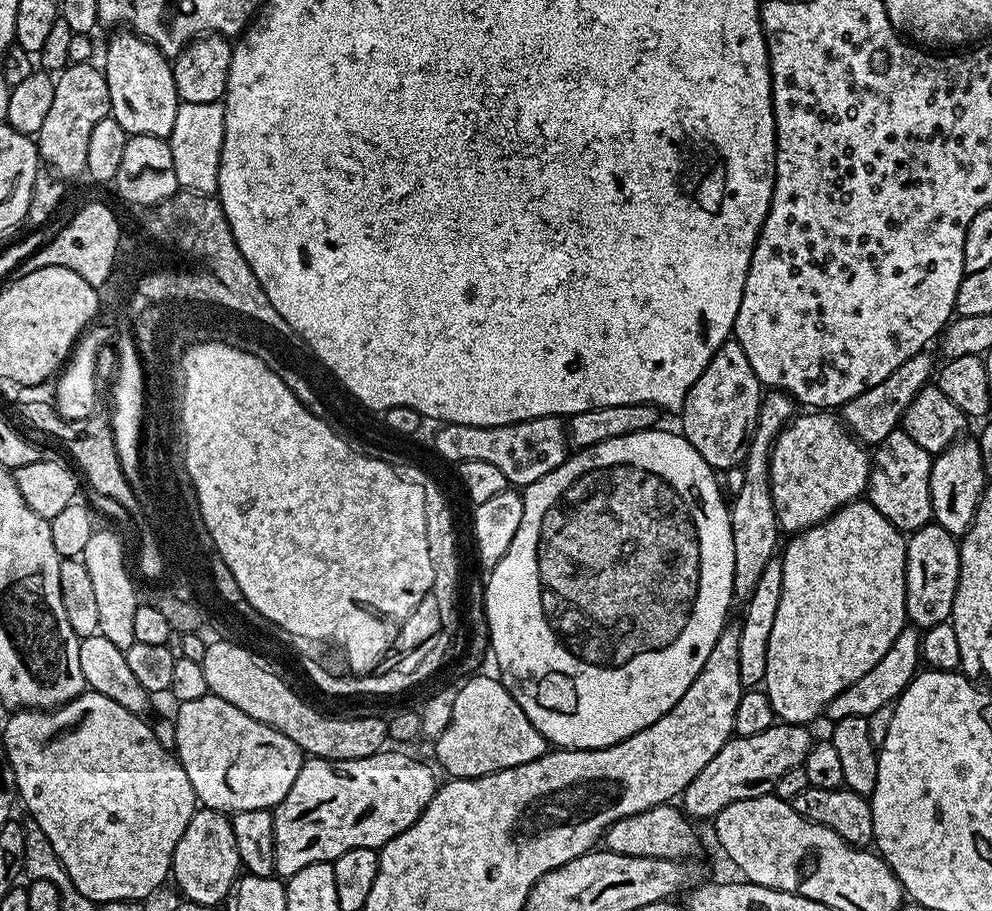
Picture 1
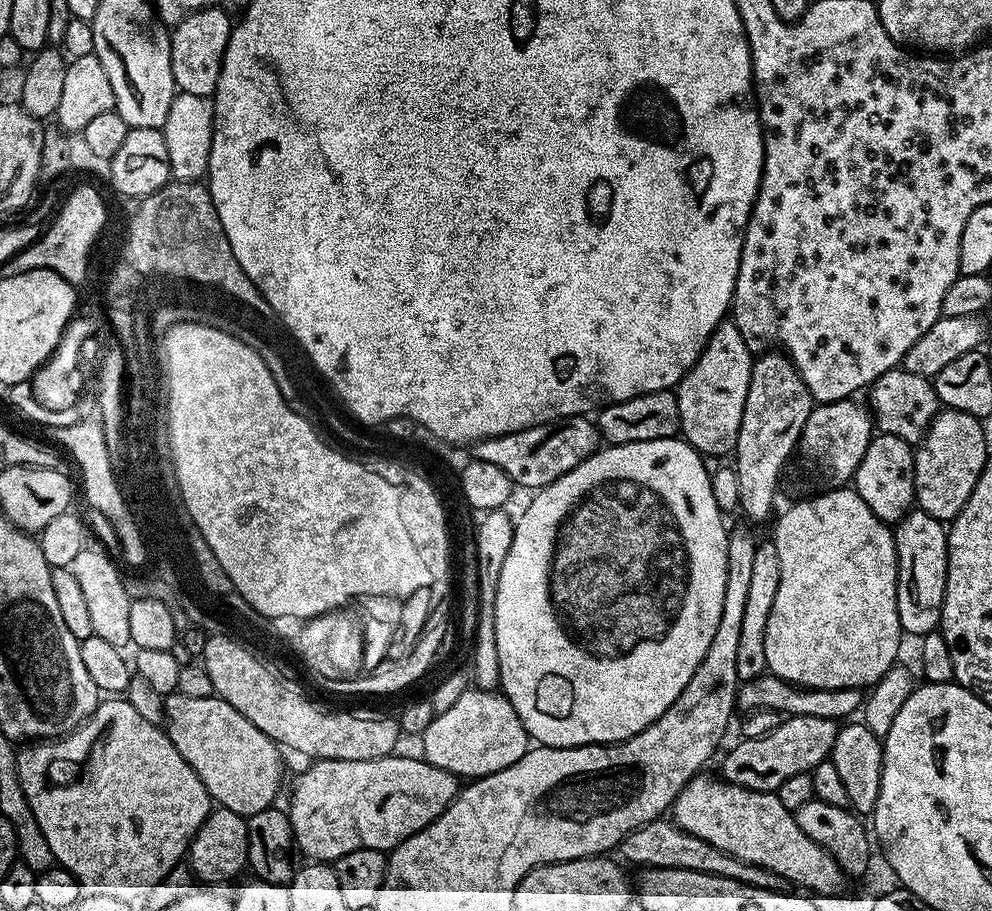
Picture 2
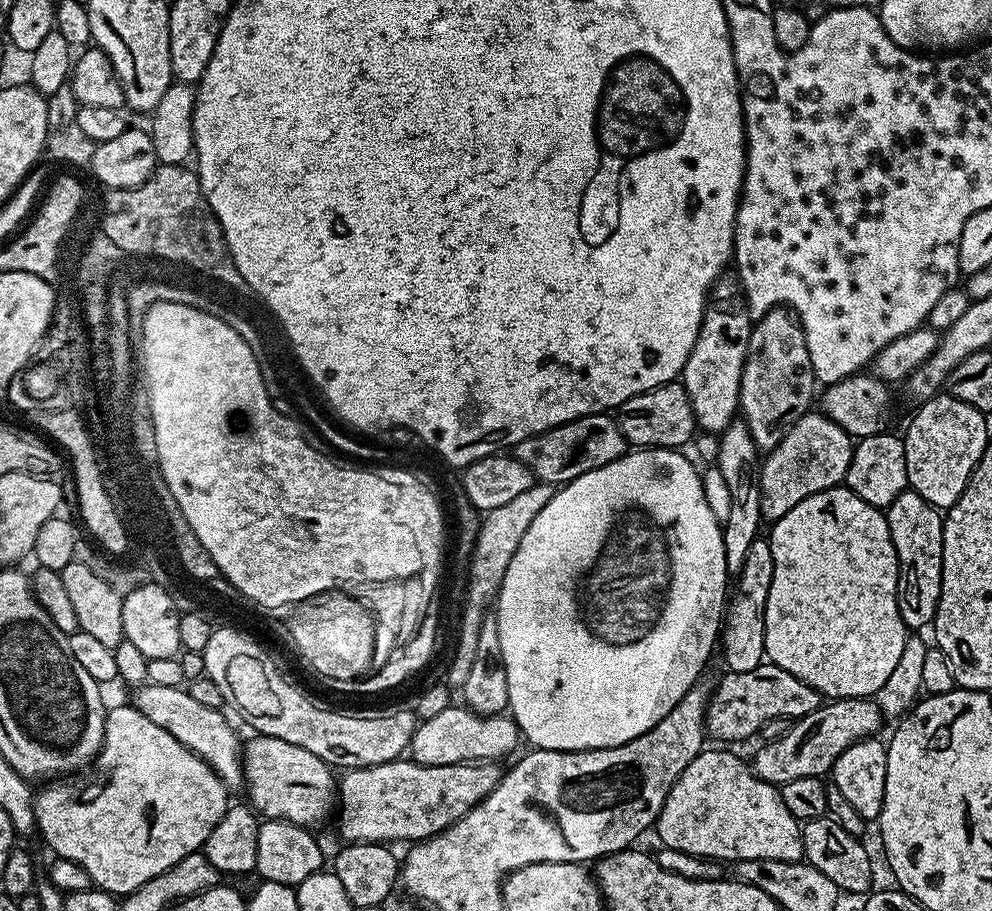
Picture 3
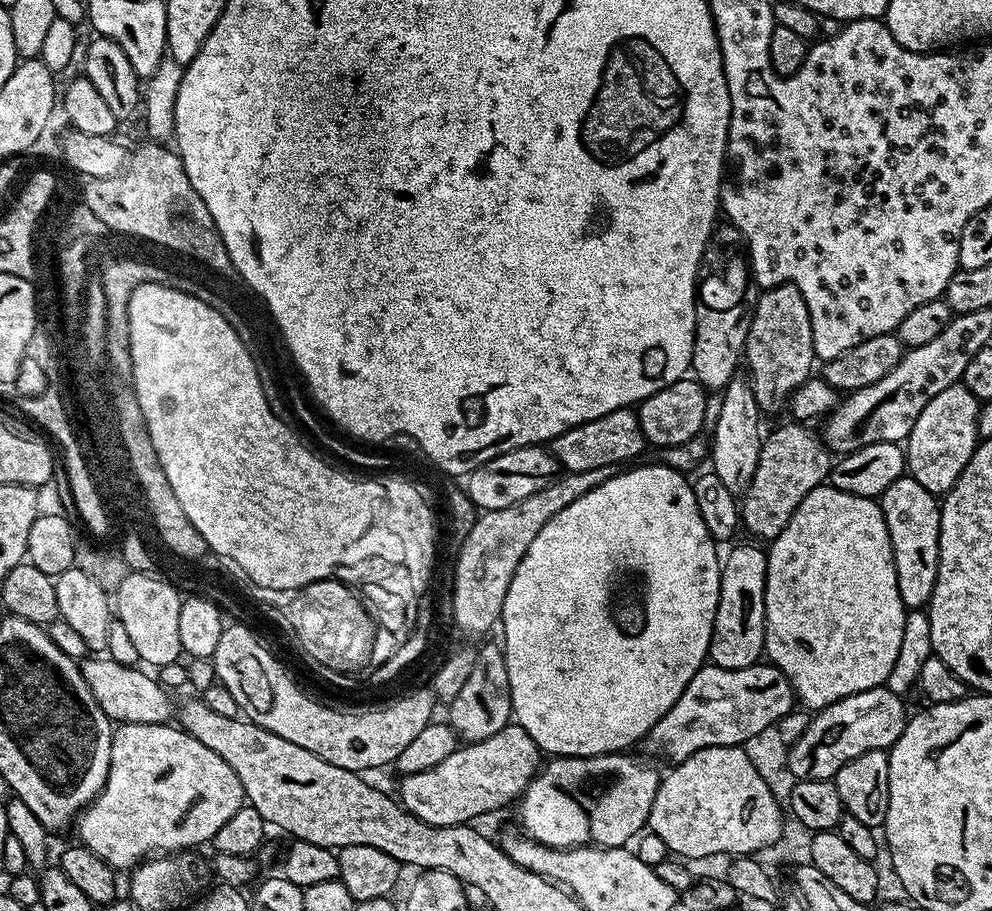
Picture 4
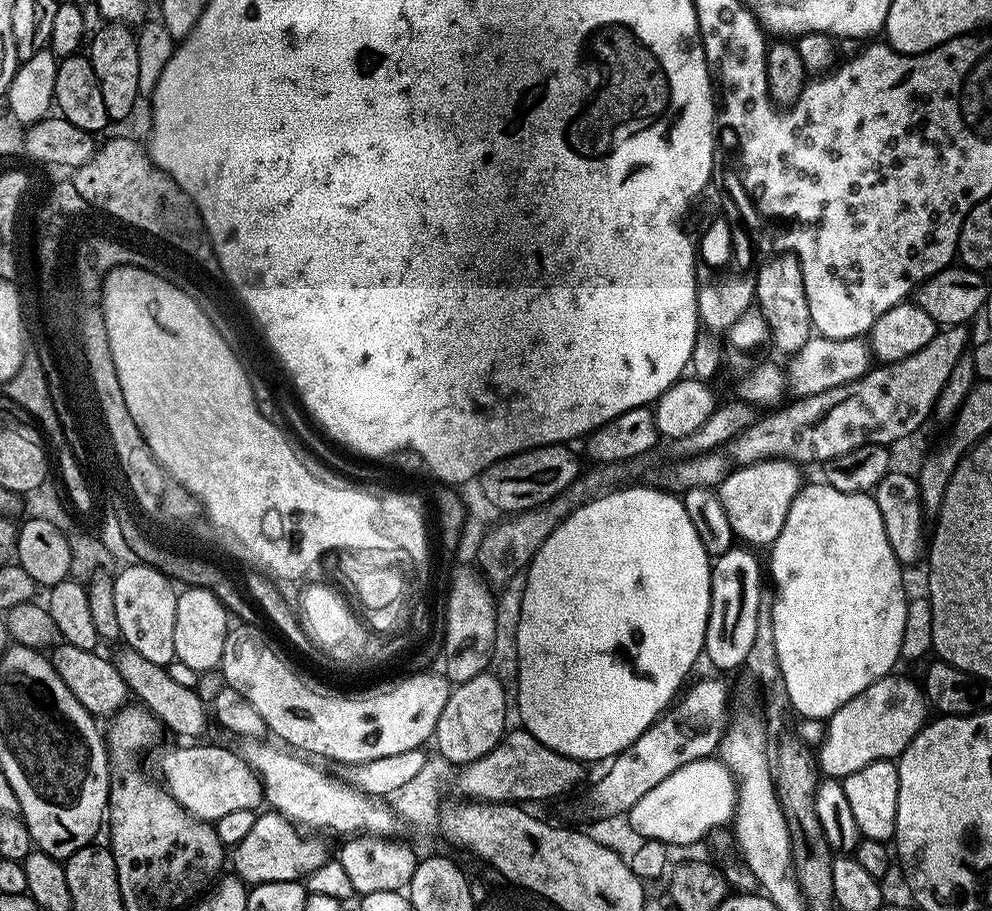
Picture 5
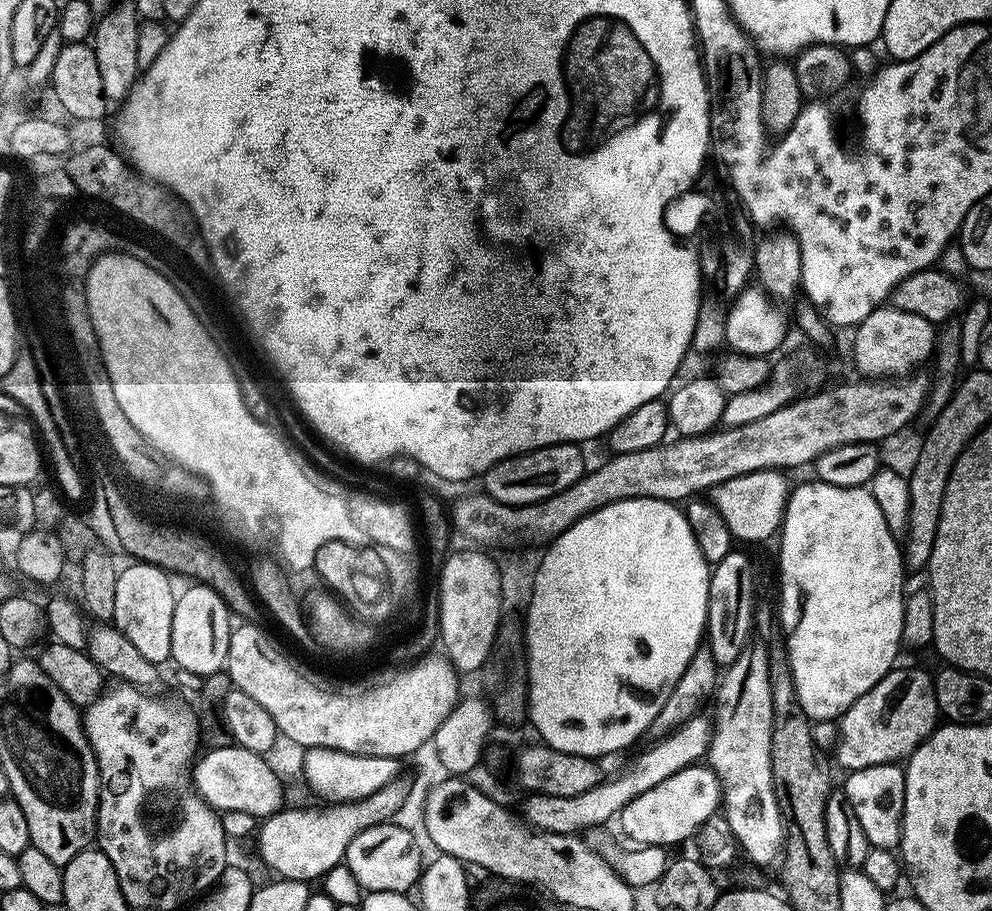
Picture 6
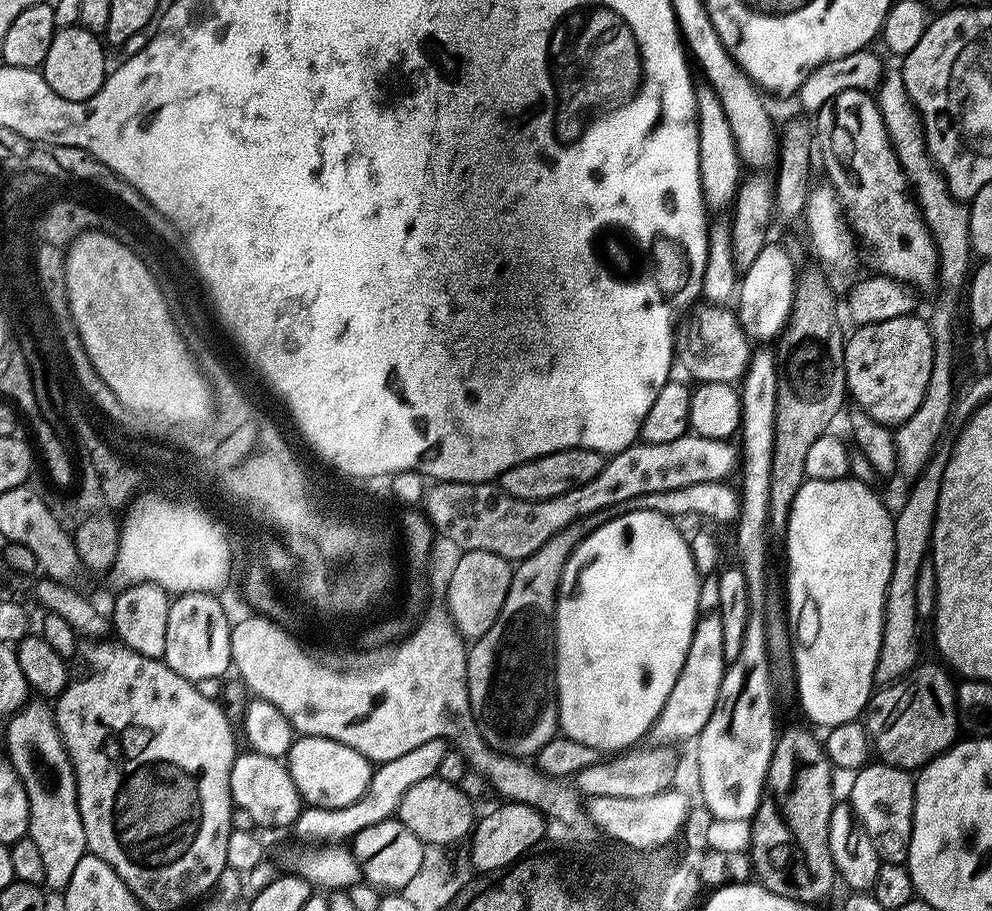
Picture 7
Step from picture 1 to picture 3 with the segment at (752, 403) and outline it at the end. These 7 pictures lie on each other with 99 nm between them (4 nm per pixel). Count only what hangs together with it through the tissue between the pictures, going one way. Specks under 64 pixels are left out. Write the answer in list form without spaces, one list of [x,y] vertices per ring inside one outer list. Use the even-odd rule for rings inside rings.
[[[721,274],[709,291],[698,338],[694,342],[694,350],[690,350],[690,358],[686,358],[682,373],[682,383],[694,410],[696,427],[701,433],[719,434],[737,419],[742,370],[753,323],[754,317],[748,313],[744,288],[739,279],[732,274]]]

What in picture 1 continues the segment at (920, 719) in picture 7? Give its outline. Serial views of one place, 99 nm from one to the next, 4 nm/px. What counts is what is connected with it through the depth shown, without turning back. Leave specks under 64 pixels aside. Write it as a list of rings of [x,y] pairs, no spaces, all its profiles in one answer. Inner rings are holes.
[[[776,722],[772,727],[750,737],[733,735],[726,746],[722,746],[722,750],[718,750],[718,754],[706,762],[706,770],[702,770],[702,774],[698,774],[698,778],[694,778],[694,782],[690,782],[684,791],[683,811],[697,821],[711,821],[722,810],[726,810],[730,802],[775,793],[778,778],[782,778],[786,770],[801,767],[806,754],[812,749],[814,736],[808,731],[803,724]]]

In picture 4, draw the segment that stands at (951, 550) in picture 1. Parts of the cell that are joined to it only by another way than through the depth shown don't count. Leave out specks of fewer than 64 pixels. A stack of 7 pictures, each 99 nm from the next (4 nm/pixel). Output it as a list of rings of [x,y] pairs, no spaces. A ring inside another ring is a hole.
[[[905,474],[892,482],[883,491],[883,494],[878,498],[878,503],[883,511],[887,533],[890,534],[892,556],[895,562],[896,577],[898,578],[899,596],[907,609],[921,609],[930,601],[937,578],[937,554],[940,549],[941,528],[939,499],[926,490],[911,475]]]

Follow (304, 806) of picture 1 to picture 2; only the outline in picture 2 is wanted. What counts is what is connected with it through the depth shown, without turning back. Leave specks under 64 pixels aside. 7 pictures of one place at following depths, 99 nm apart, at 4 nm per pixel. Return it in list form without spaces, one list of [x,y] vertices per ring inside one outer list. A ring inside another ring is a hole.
[[[393,754],[373,760],[316,760],[296,780],[292,801],[286,805],[295,847],[312,862],[335,862],[354,850],[373,848],[382,853],[396,848],[406,838],[418,834],[450,806],[460,791],[461,781],[454,774],[423,758]]]

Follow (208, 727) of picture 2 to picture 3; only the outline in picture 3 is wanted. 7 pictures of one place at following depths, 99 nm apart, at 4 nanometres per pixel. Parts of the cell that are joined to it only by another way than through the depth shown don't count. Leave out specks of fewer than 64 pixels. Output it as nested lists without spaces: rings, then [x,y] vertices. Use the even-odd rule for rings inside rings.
[[[147,683],[137,687],[135,692],[134,706],[142,714],[146,714],[146,718],[150,718],[154,726],[162,726],[162,730],[174,734],[174,738],[178,738],[182,746],[186,746],[194,755],[201,756],[228,789],[245,787],[242,740],[236,737],[235,730],[224,721],[225,713],[221,709],[194,702],[194,698],[190,698],[190,694],[183,687],[154,686]]]

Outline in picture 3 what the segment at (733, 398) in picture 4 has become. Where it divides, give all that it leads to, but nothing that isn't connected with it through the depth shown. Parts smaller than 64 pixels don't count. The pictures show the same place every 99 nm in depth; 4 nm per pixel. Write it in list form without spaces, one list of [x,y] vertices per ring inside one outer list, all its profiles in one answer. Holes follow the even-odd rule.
[[[737,418],[732,425],[719,433],[720,449],[716,452],[715,467],[720,468],[722,477],[726,478],[727,489],[730,490],[730,515],[722,523],[724,530],[724,549],[726,550],[726,566],[729,577],[740,575],[742,562],[746,562],[746,553],[752,543],[761,535],[760,524],[760,465],[761,453],[758,451],[754,438],[750,438],[750,430],[743,419]]]

